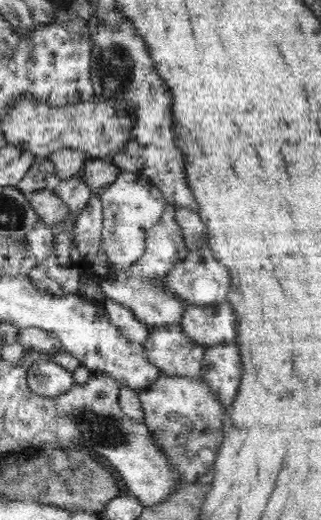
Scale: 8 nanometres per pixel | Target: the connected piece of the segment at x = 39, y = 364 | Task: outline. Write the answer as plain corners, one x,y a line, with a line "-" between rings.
37,361
28,370
29,387
45,397
66,393
74,384
73,373
55,362

